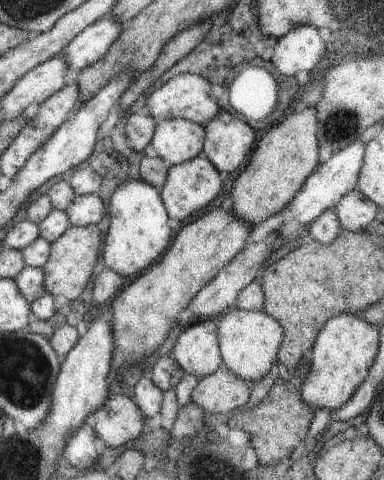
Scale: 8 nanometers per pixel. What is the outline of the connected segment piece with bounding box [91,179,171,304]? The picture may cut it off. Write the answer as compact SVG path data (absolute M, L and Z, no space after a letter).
M141 179L126 180L113 190L107 200L109 225L103 236L104 268L95 276L91 298L93 304L111 300L127 280L136 277L149 268L164 252L169 244L171 230L167 227L167 213L163 208L157 187Z

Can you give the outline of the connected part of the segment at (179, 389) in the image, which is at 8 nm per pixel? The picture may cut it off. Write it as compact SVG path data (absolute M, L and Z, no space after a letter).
M216 319L195 321L181 331L171 350L175 362L184 370L183 378L172 388L177 404L189 402L198 379L222 366L216 334Z

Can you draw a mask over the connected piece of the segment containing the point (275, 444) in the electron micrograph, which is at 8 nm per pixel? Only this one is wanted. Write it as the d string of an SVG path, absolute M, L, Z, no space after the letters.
M307 351L305 356L297 363L293 370L289 371L287 380L277 379L271 386L267 396L261 401L261 404L253 408L240 408L229 418L229 428L241 430L249 434L250 447L255 451L259 464L269 464L277 462L279 458L285 459L285 456L306 438L309 422L313 418L315 409L301 402L299 388L305 375L309 372L311 351Z

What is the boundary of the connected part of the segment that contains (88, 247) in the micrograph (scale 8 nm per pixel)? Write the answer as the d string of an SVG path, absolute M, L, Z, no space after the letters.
M91 224L87 226L70 226L50 243L49 254L45 264L40 266L43 270L43 288L46 292L29 303L30 315L32 318L39 320L47 320L55 314L53 301L55 296L64 296L68 301L77 298L87 280L93 274L93 266L99 256L99 242L101 242L101 232L97 225Z

